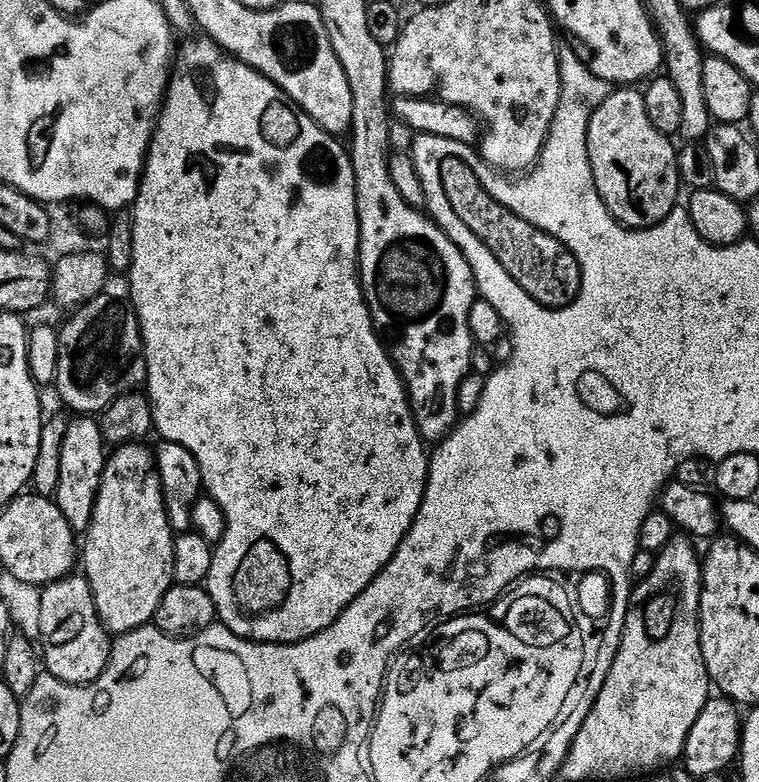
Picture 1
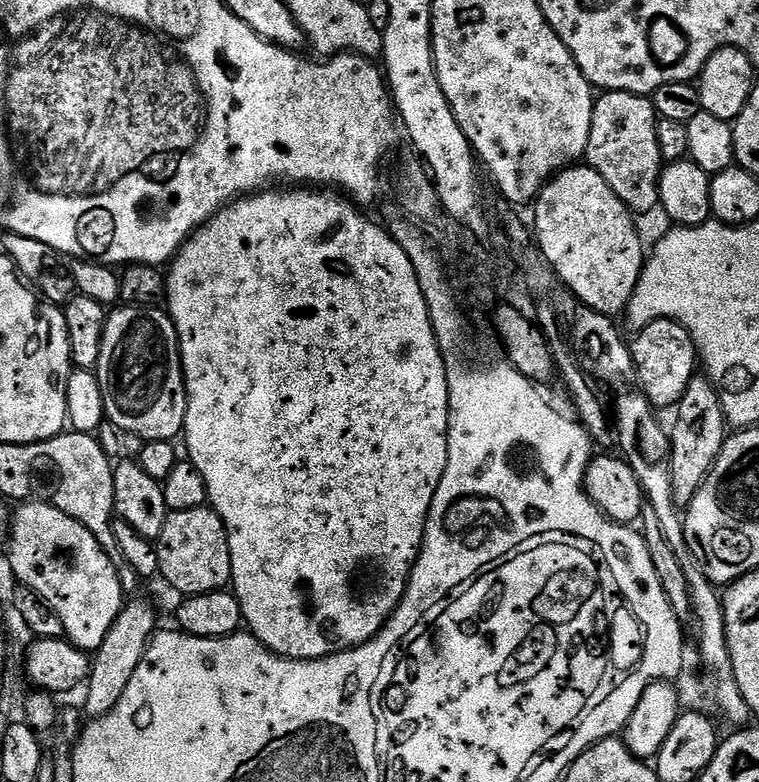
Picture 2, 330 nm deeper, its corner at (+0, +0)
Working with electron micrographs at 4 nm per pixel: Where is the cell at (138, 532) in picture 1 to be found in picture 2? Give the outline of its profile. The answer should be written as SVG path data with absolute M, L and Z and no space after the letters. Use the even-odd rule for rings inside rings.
M144 600L125 603L120 617L110 626L110 634L106 634L106 642L102 642L100 649L90 660L90 671L86 681L88 693L84 696L84 708L89 717L107 716L118 706L122 694L126 694L126 686L130 686L130 678L134 678L134 670L138 670L138 662L146 654L152 637L156 635L156 612Z

